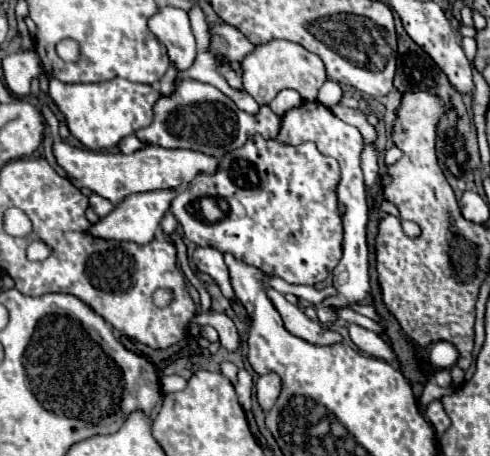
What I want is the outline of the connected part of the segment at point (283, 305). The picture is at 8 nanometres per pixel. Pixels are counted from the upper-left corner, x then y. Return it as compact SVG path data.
M267 288L267 296L271 298L271 302L275 304L277 312L281 314L283 318L283 324L285 328L301 338L301 340L307 340L309 344L315 344L315 346L333 346L333 344L341 344L343 342L343 336L337 334L337 332L331 332L331 330L325 330L321 328L317 322L309 320L301 310L299 306L291 304L285 300L283 294L275 292L273 288Z

